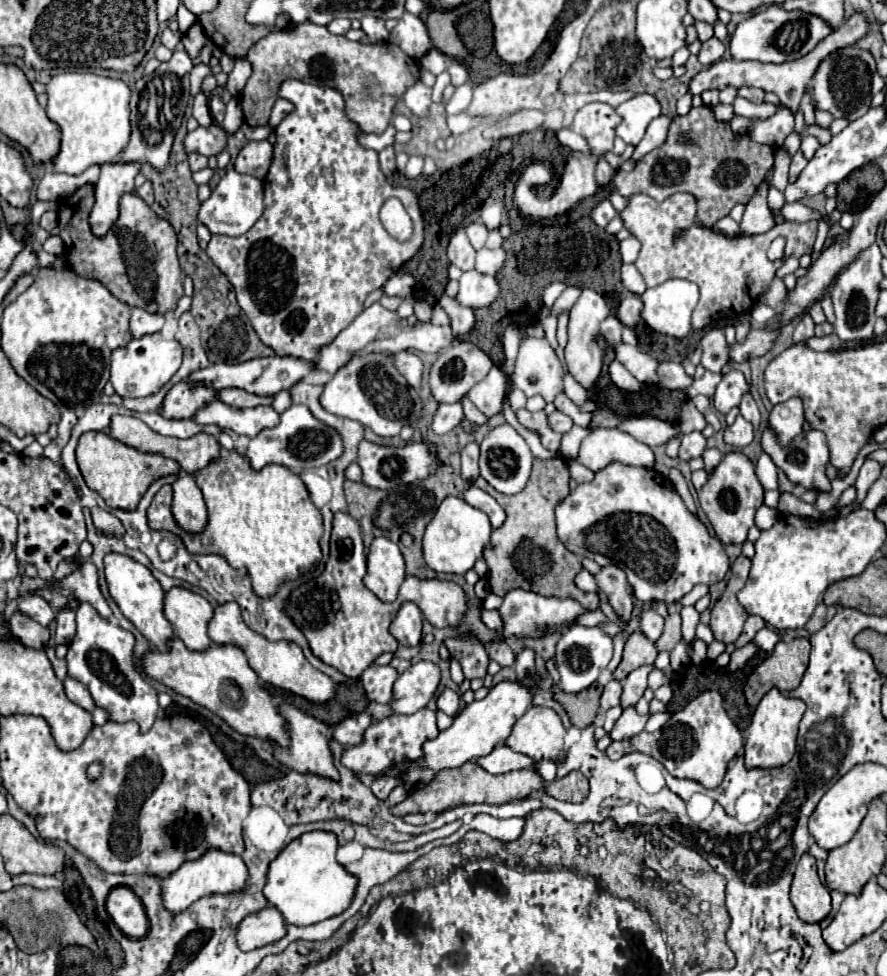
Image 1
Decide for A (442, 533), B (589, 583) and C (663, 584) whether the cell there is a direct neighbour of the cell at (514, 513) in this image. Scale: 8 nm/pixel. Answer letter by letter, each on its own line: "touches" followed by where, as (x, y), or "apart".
A: touches (490, 543)
B: touches (580, 588)
C: touches (555, 529)

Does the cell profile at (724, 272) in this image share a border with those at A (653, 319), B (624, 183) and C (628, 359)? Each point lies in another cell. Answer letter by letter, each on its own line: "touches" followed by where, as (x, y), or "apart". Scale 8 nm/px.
A: touches (687, 280)
B: touches (670, 196)
C: apart

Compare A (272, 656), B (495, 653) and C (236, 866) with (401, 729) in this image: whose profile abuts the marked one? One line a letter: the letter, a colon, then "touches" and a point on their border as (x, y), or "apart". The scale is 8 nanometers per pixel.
A: apart
B: apart
C: apart

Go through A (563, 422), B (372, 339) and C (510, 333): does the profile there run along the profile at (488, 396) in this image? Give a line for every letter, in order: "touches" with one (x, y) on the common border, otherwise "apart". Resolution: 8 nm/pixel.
A: apart
B: apart
C: touches (504, 374)

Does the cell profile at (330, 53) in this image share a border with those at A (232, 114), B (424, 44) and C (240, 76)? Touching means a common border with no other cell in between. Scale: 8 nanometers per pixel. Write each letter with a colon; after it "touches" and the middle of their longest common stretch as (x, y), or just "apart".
A: touches (241, 109)
B: touches (402, 50)
C: touches (249, 77)

